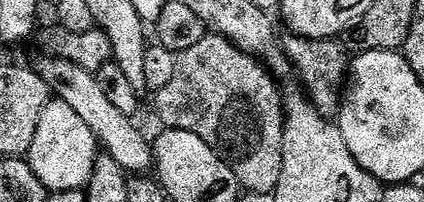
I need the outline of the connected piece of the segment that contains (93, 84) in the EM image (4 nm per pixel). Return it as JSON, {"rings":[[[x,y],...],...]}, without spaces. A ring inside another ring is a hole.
{"rings":[[[42,58],[34,61],[33,67],[37,75],[49,86],[52,97],[64,100],[78,116],[85,121],[85,126],[93,130],[96,141],[106,155],[117,162],[128,174],[147,174],[153,168],[153,148],[145,137],[139,133],[136,121],[130,116],[121,114],[113,102],[101,90],[101,82],[96,73],[81,70],[81,66],[73,66],[73,62],[65,62],[54,58]]]}

